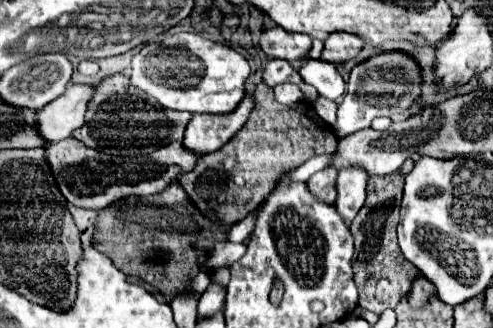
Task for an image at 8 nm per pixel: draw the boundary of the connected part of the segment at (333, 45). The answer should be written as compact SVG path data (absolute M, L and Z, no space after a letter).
M331 32L325 40L325 48L321 52L321 60L341 64L345 60L351 60L357 56L357 52L363 48L363 40L355 34L347 32Z

